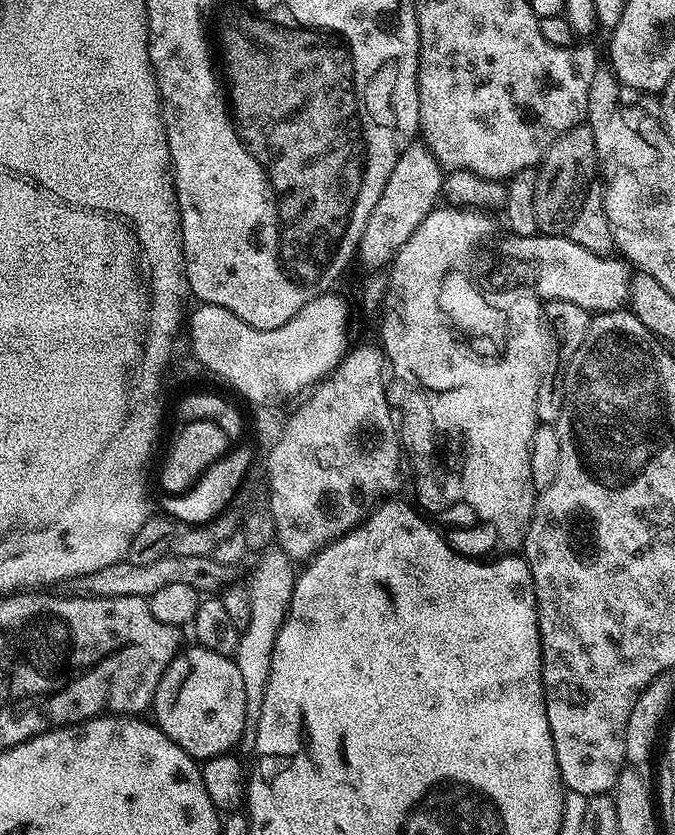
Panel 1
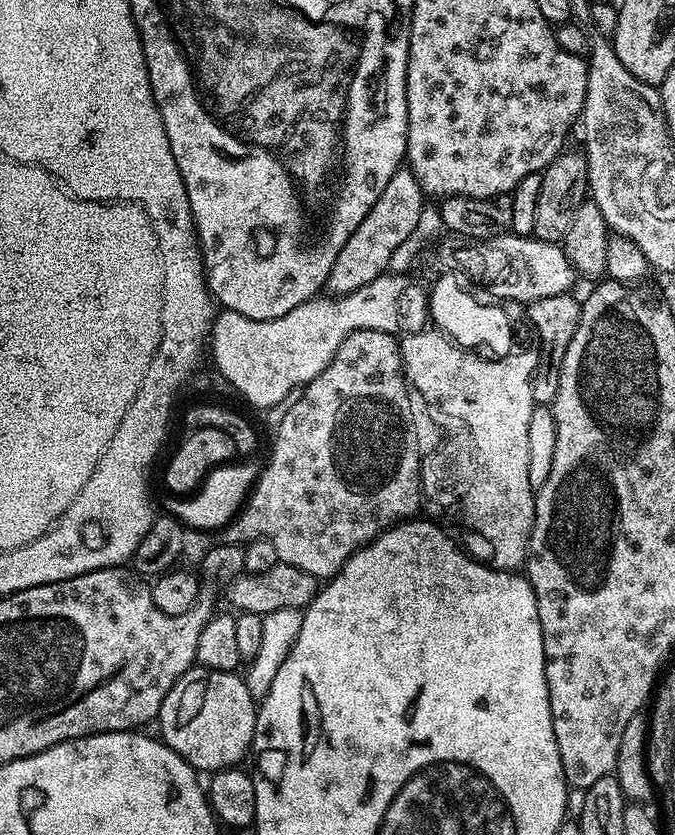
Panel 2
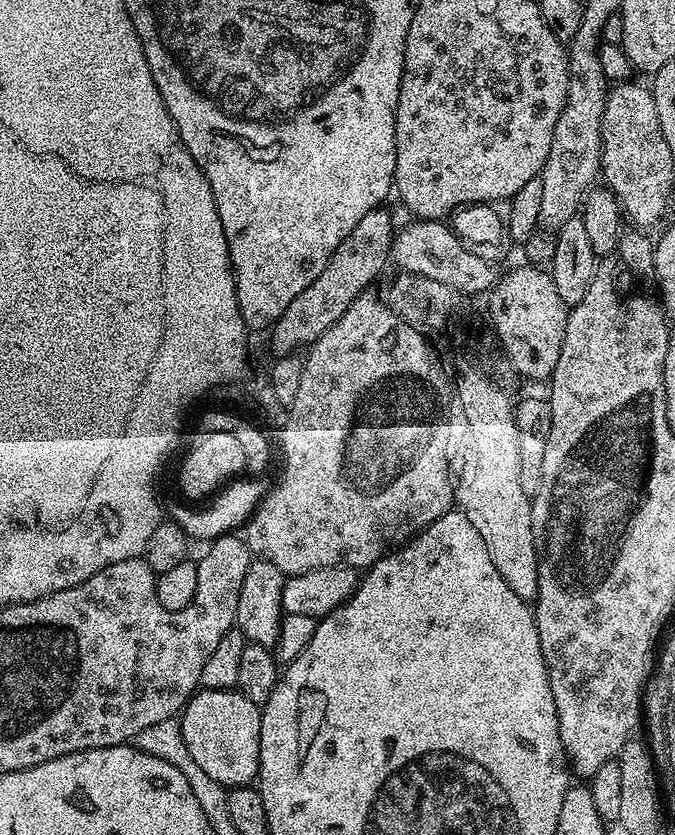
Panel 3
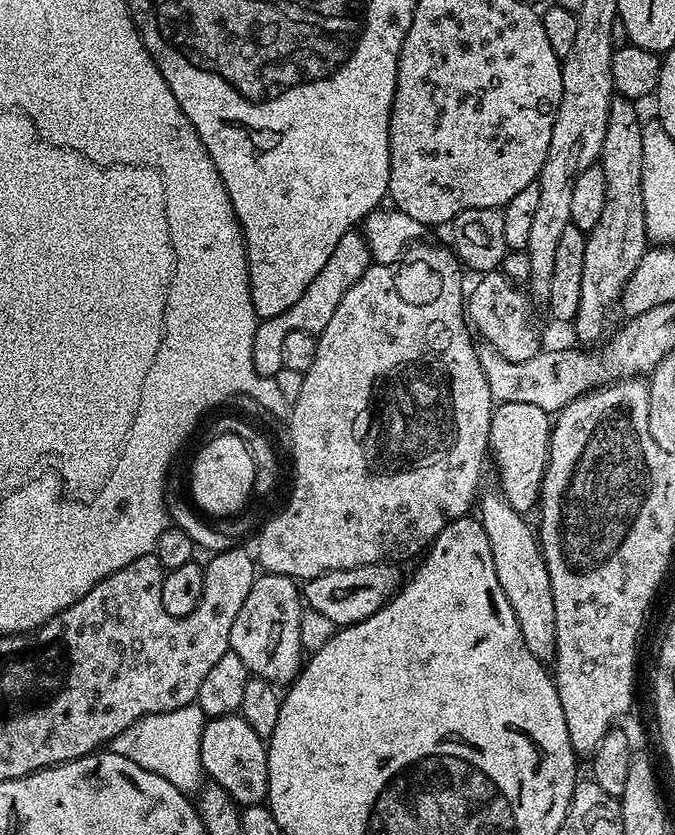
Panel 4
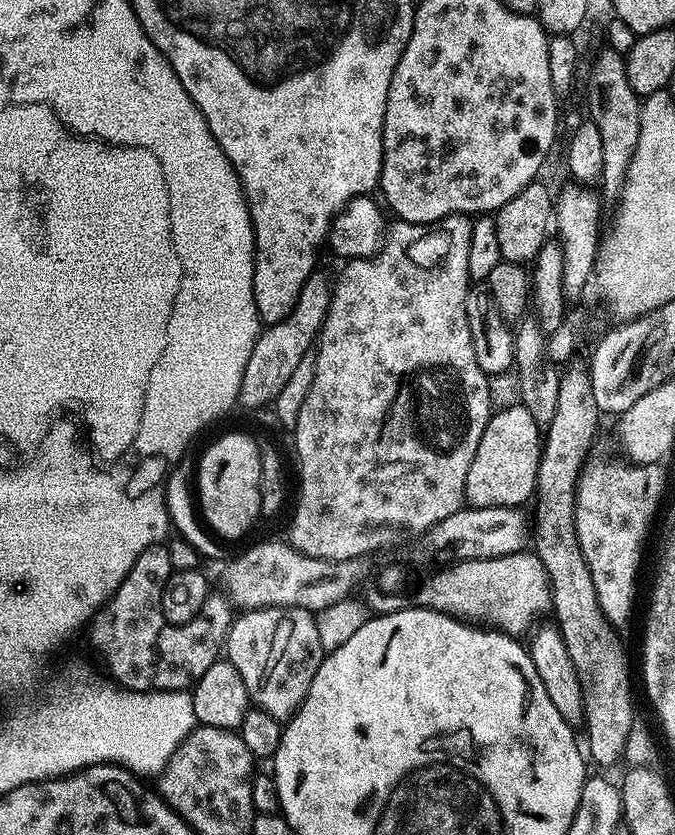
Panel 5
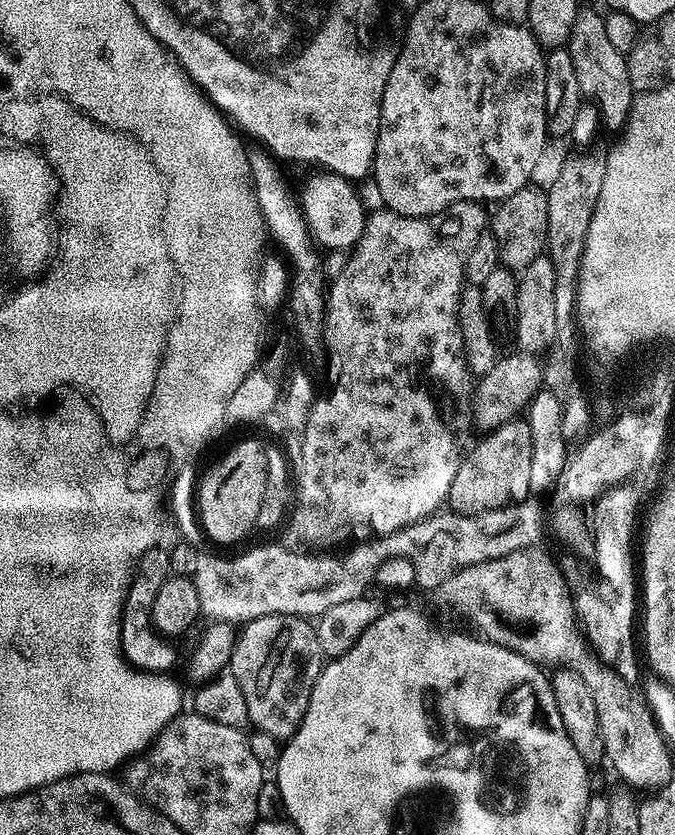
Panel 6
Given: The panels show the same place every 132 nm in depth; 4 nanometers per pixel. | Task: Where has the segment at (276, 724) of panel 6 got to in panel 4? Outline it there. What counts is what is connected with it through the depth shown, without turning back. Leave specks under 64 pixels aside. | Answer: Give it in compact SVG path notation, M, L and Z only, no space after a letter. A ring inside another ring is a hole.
M257 575L250 586L250 594L246 594L246 602L242 602L242 610L238 610L238 618L234 618L234 626L230 630L230 651L242 658L251 675L258 676L273 686L291 685L300 674L302 649L298 626L302 611L301 600L301 589L293 577Z

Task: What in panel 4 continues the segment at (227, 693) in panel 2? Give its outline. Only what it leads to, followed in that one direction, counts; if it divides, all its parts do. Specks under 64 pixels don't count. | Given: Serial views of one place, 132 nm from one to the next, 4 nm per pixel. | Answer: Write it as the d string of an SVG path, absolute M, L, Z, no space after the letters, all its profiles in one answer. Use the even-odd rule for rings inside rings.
M213 716L205 723L200 739L200 767L213 783L222 786L231 794L237 805L264 804L267 801L268 749L262 737L250 730L250 722L246 722L243 716Z

